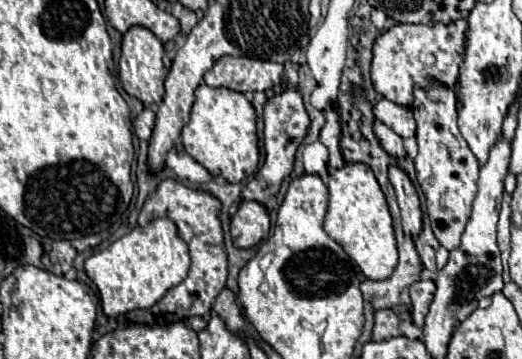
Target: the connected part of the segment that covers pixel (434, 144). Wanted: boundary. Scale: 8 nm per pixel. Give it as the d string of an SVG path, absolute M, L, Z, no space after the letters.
M433 82L429 88L415 86L413 116L417 120L417 146L419 146L419 154L415 158L415 170L417 170L417 182L427 198L427 214L431 220L431 228L433 228L435 238L441 242L441 246L445 246L447 250L455 250L461 244L461 234L471 216L471 204L477 196L477 180L479 180L477 158L473 156L473 152L469 152L469 146L465 144L465 140L457 128L455 90L439 84L439 82Z

